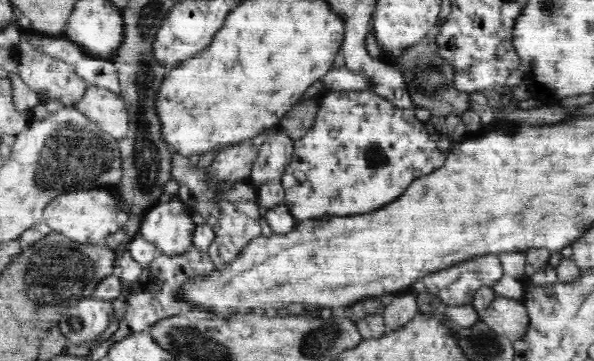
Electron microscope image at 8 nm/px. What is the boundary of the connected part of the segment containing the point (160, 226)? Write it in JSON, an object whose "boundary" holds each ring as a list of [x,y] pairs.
{"boundary":[[[178,199],[157,202],[140,217],[138,233],[153,243],[158,252],[170,256],[186,253],[191,249],[195,227],[191,214],[186,204]]]}

